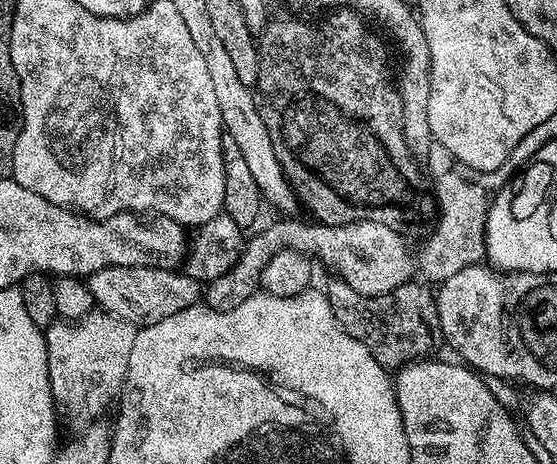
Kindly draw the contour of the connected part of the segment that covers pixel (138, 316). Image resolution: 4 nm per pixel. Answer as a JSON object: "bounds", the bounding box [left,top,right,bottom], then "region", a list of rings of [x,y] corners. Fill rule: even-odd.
{"bounds":[86,265,202,327],"region":[[[155,265],[106,267],[91,274],[86,284],[92,292],[93,302],[103,312],[112,313],[137,327],[158,323],[177,311],[186,311],[186,307],[197,304],[202,297],[201,282],[188,277],[183,271],[157,269]]]}

